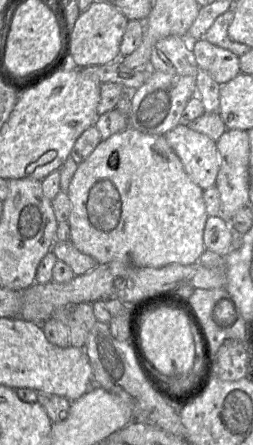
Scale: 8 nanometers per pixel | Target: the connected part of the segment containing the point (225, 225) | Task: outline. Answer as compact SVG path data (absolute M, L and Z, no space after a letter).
M222 215L209 216L203 235L205 249L225 257L234 246L237 234Z

